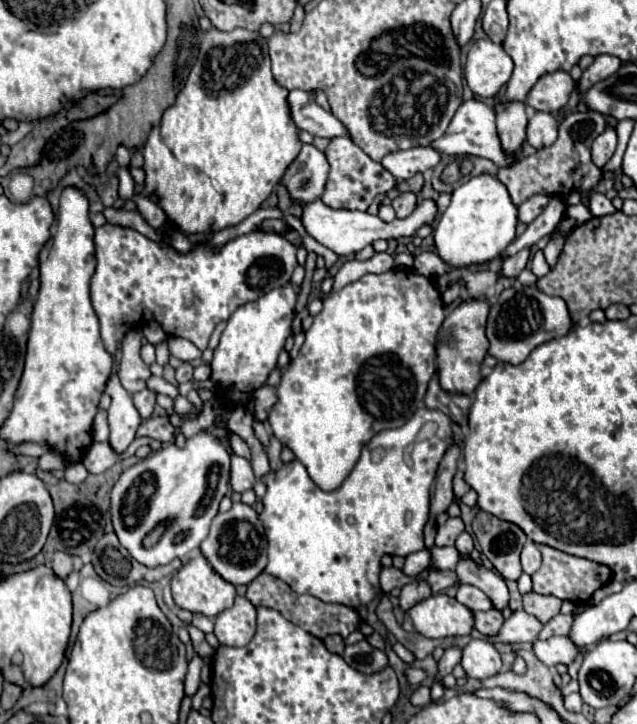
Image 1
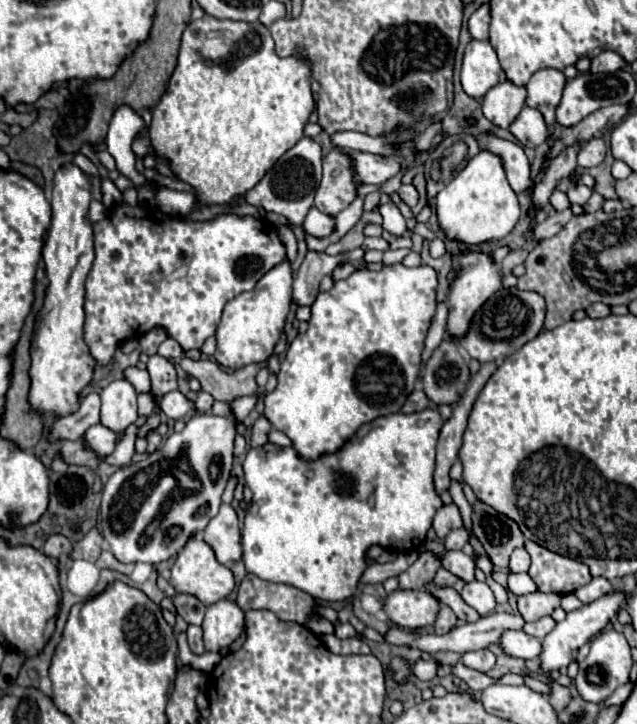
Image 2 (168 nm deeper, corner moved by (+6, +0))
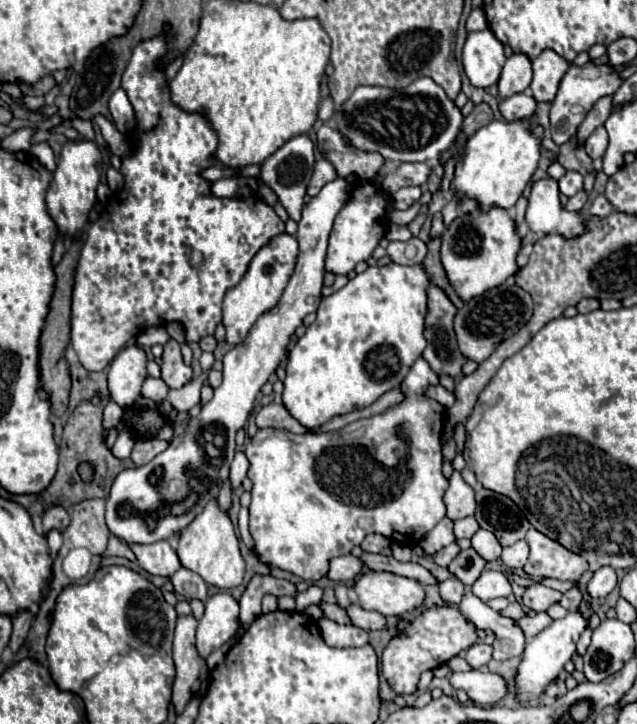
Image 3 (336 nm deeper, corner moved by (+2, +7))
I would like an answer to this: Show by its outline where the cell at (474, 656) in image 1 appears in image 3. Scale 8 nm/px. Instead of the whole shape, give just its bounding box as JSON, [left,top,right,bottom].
[466,643,492,669]

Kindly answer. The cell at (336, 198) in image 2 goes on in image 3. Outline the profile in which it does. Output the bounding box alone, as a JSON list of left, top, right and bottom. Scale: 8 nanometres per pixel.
[308,153,338,197]

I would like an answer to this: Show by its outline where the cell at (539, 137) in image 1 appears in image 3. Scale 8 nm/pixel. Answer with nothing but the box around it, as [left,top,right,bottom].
[500,93,536,121]

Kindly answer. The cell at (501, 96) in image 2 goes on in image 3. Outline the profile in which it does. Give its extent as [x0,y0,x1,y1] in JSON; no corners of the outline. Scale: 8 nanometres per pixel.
[498,53,532,99]

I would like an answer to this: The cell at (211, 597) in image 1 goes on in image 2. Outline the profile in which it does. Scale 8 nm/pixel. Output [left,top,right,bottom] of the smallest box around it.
[170,536,234,606]

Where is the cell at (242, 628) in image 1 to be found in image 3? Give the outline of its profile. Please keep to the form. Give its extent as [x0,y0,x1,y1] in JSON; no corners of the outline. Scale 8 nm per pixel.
[196,593,238,657]

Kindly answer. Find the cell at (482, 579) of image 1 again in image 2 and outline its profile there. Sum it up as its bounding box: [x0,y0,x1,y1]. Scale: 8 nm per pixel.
[442,550,474,580]

